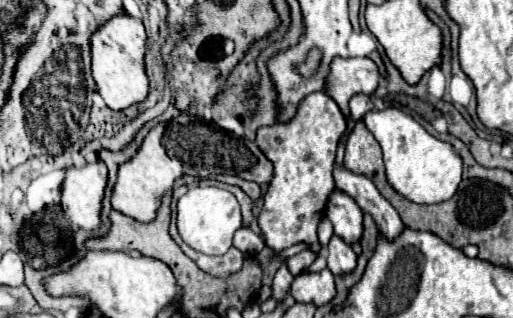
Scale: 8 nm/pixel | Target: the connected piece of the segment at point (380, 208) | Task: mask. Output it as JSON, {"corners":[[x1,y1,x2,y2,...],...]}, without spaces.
{"corners":[[336,166,334,180,336,180,336,188,340,188,344,194,354,198,354,202,360,206,360,210,374,218,380,234,386,240,392,242,394,238,398,238,402,234,404,224,400,222,400,216,392,208,392,204,376,190,376,186,372,186,370,178,352,174,352,172,344,170,344,166]]}

